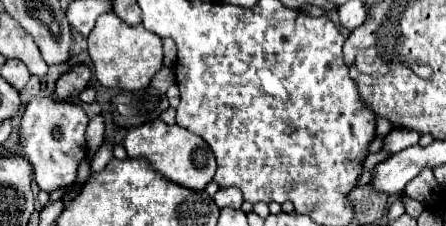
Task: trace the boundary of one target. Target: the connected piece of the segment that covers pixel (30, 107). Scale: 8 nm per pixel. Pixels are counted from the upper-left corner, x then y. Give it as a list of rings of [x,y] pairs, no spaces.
[[[32,97],[28,101],[18,129],[18,149],[20,155],[30,161],[34,179],[42,191],[52,193],[54,189],[76,181],[78,165],[88,157],[86,127],[88,115],[76,103],[56,101],[52,97]]]

